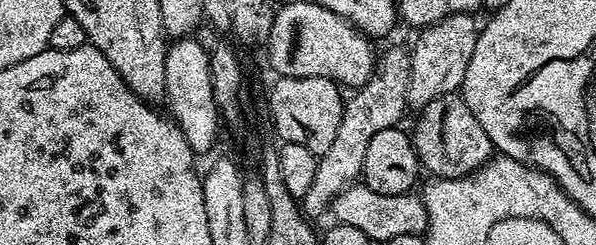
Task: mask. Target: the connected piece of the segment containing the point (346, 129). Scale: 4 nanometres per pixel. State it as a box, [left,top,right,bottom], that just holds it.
[303,47,411,216]

